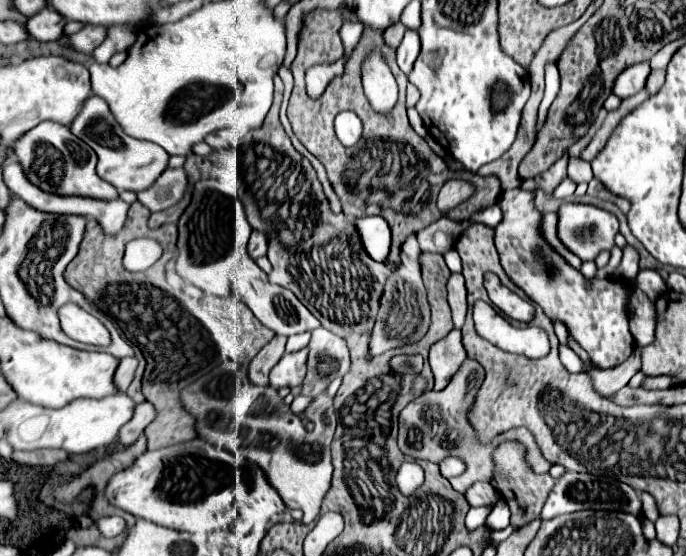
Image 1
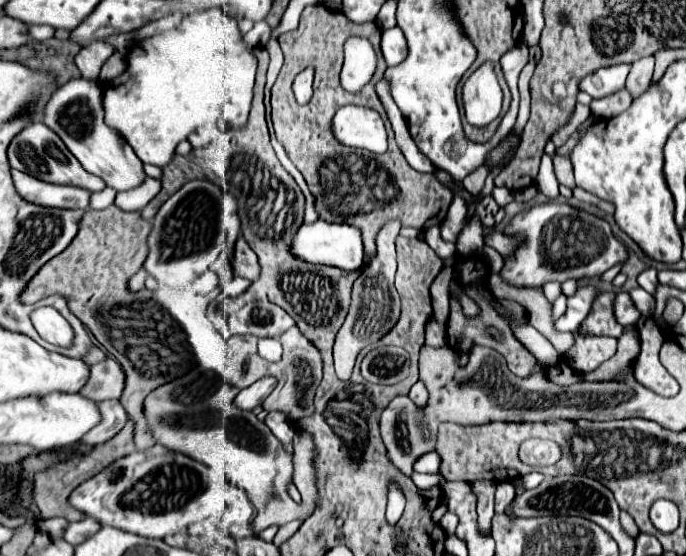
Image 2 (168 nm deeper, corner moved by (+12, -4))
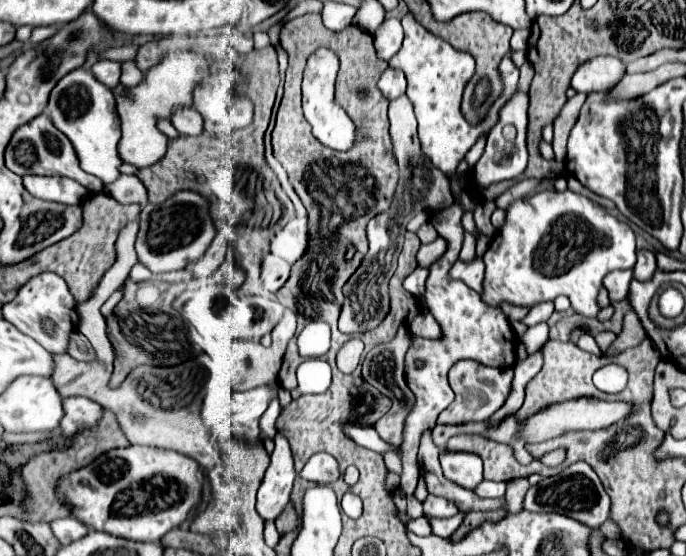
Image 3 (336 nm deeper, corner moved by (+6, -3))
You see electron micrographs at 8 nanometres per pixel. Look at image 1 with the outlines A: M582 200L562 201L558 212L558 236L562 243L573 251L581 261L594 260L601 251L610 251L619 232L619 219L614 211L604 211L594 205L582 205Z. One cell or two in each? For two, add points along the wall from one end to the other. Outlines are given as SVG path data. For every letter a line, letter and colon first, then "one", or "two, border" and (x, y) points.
A: one

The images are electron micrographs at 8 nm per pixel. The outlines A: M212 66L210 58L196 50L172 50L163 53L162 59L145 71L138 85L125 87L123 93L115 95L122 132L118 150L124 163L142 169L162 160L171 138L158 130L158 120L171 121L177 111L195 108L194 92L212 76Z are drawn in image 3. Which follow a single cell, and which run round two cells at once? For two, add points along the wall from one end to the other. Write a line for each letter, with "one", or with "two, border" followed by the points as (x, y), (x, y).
A: one

